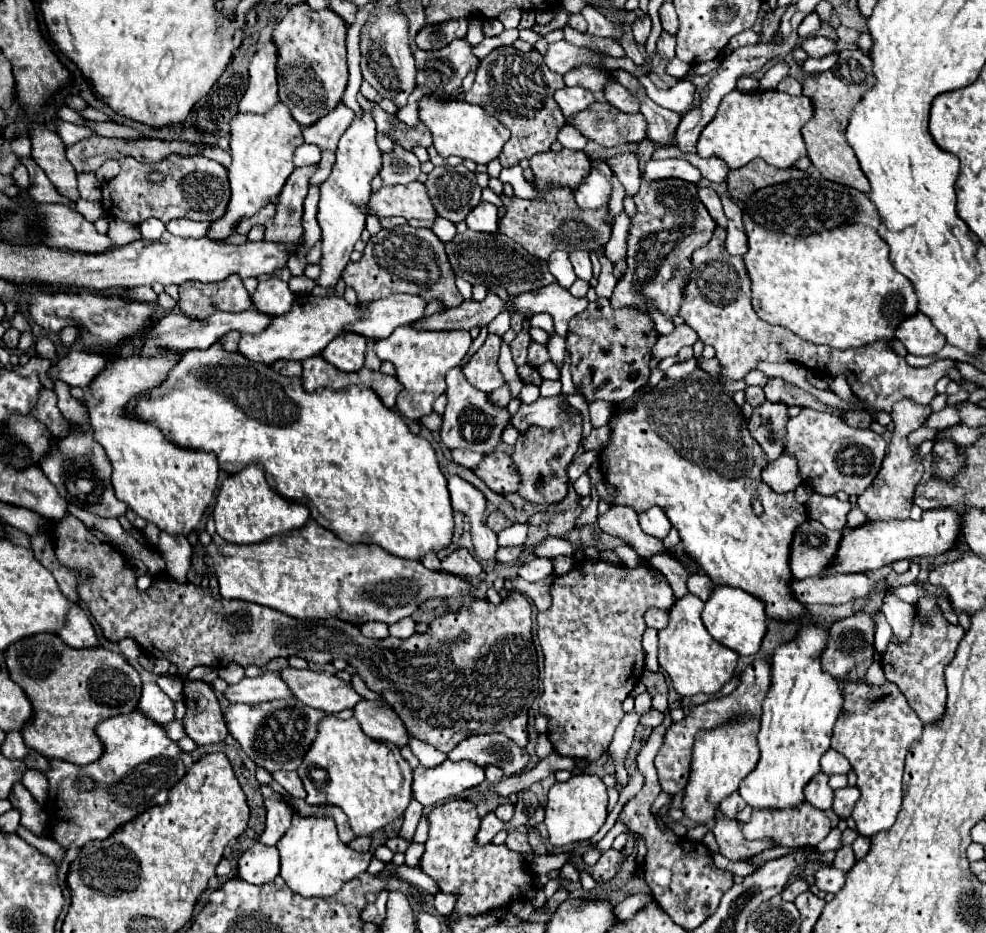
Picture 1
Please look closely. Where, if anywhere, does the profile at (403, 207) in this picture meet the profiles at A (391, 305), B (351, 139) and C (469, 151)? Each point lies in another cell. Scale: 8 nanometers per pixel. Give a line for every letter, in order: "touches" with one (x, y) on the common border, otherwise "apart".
A: apart
B: touches (366, 202)
C: apart

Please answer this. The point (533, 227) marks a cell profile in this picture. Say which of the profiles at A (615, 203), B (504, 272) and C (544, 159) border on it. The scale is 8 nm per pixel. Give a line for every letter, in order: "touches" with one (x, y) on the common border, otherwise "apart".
A: touches (607, 216)
B: touches (521, 246)
C: touches (558, 187)

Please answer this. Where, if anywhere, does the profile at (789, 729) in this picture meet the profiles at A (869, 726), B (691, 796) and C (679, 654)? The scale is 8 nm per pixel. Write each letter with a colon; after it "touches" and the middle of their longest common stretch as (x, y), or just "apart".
A: touches (832, 731)
B: touches (758, 758)
C: apart

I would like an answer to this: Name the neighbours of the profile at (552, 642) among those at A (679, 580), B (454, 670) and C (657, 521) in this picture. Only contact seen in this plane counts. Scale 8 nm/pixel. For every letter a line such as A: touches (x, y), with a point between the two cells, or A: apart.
A: touches (671, 588)
B: touches (540, 692)
C: apart

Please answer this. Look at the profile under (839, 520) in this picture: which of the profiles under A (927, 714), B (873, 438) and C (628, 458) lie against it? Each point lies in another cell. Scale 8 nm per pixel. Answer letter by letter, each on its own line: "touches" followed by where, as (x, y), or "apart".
A: apart
B: touches (823, 494)
C: touches (806, 511)

